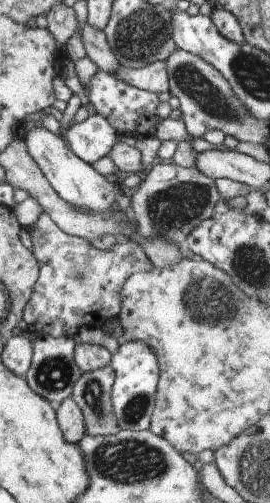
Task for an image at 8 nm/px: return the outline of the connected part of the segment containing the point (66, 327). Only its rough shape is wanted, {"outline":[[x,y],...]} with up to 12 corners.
{"outline":[[40,213],[39,273],[21,319],[36,337],[116,319],[130,274],[132,238],[104,250]]}

